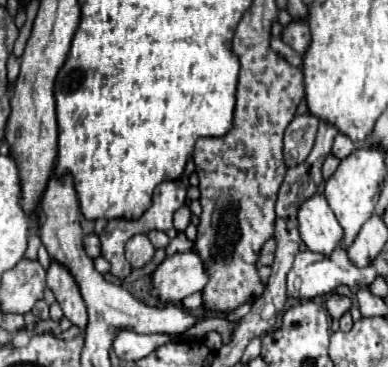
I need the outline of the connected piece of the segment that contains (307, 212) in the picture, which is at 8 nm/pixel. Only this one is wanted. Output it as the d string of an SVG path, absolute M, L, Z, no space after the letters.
M315 193L297 211L299 221L299 235L309 251L329 255L333 249L339 247L343 237L343 229L337 223L331 207L327 205L325 197Z

